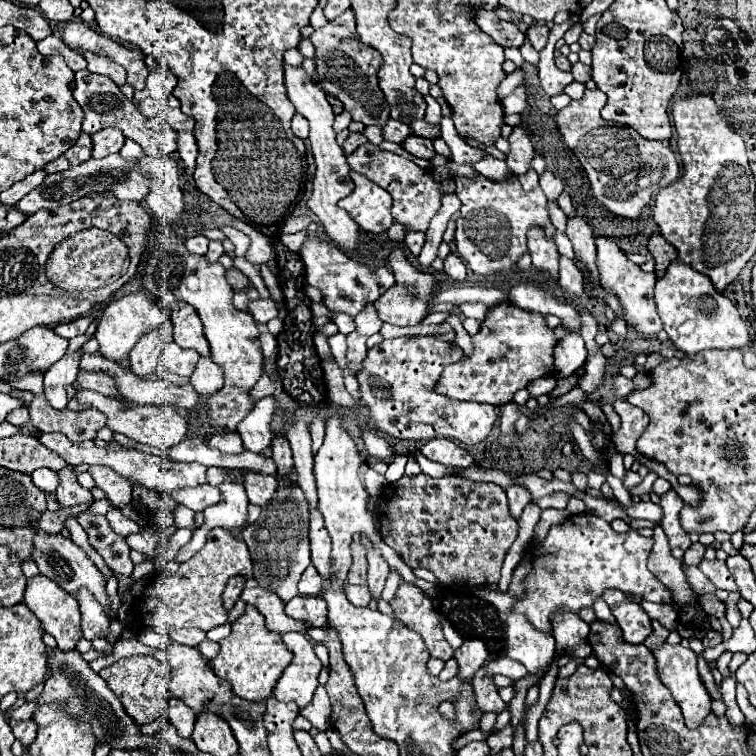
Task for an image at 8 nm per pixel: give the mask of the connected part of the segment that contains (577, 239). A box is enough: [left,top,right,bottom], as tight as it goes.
[565,212,597,278]

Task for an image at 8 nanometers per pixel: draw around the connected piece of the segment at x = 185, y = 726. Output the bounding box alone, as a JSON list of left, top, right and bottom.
[169,698,195,738]

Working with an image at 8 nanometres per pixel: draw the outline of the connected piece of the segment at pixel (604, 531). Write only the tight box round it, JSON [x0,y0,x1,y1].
[509,514,671,632]

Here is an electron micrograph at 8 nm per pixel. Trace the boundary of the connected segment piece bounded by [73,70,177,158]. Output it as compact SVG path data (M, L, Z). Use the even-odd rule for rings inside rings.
M79 70L75 74L75 90L73 90L73 98L79 102L79 106L83 108L85 112L85 120L83 120L83 132L87 134L95 134L103 128L119 128L125 138L131 138L135 140L141 148L143 148L143 154L147 156L171 156L177 152L177 132L171 130L171 128L165 128L165 134L157 134L153 130L149 130L145 126L147 118L141 116L141 112L137 110L135 104L131 104L119 90L119 86L107 78L107 76L101 76L101 74L93 74L89 70Z

